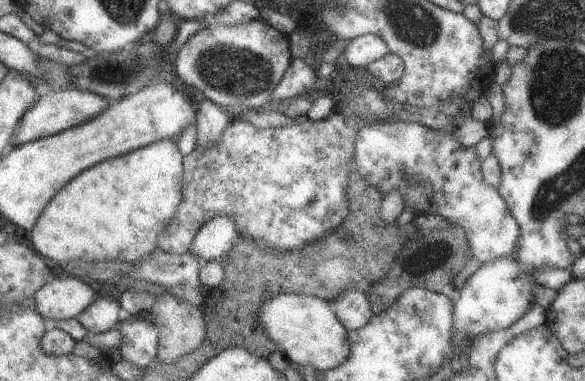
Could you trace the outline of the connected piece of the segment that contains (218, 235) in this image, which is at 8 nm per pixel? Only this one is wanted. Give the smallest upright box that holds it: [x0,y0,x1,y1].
[187,214,237,264]

